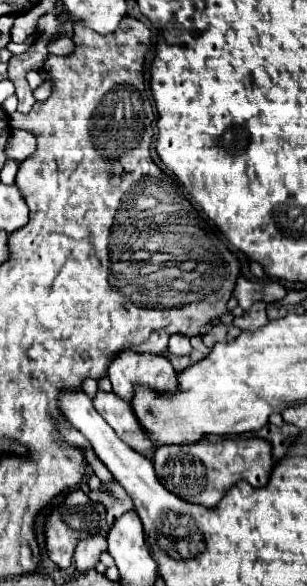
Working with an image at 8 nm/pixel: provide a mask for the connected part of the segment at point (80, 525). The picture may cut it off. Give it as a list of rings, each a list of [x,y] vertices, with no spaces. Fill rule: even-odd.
[[[73,490],[71,494],[67,494],[67,498],[63,500],[61,506],[57,506],[51,516],[47,518],[47,524],[45,524],[45,536],[47,536],[47,552],[49,552],[49,558],[63,570],[71,568],[71,562],[73,562],[73,552],[75,552],[75,546],[79,540],[87,540],[95,534],[101,534],[101,536],[107,536],[111,530],[111,526],[107,524],[105,520],[105,508],[103,504],[91,500],[85,492],[81,490]]]

